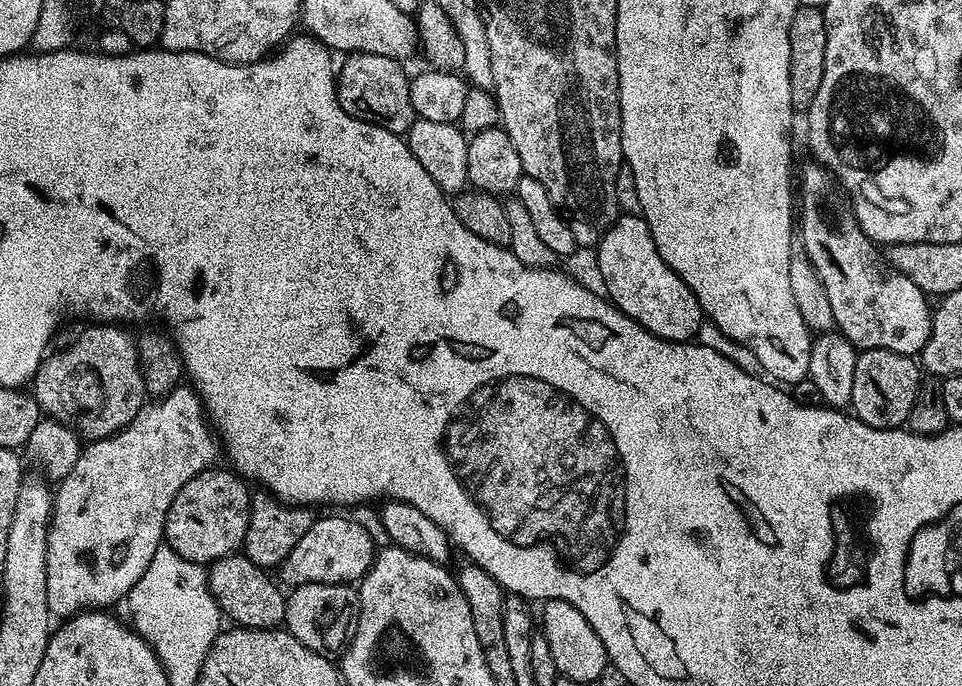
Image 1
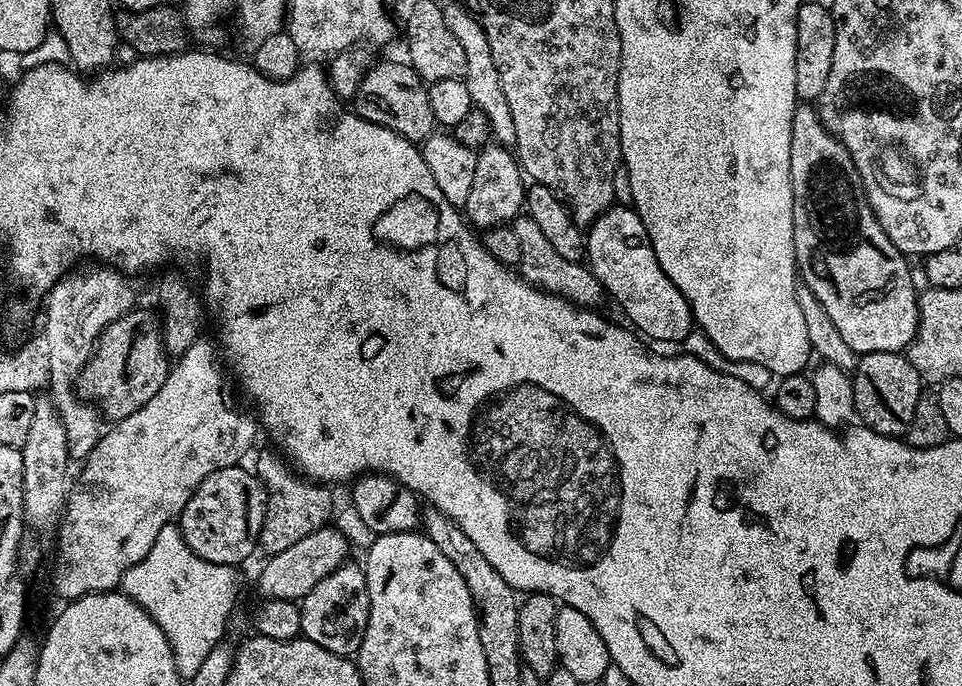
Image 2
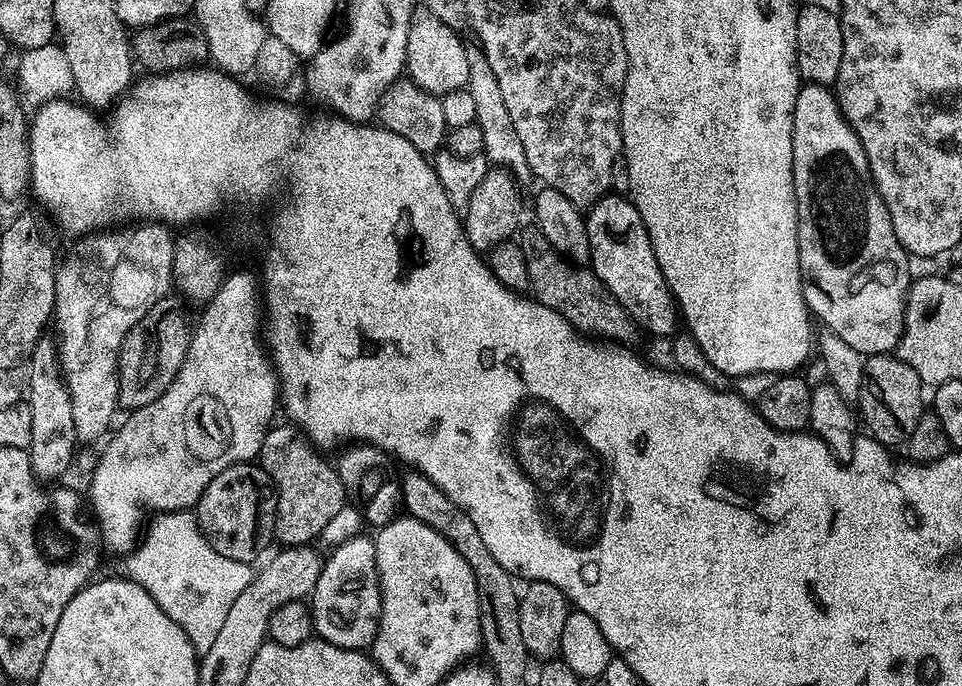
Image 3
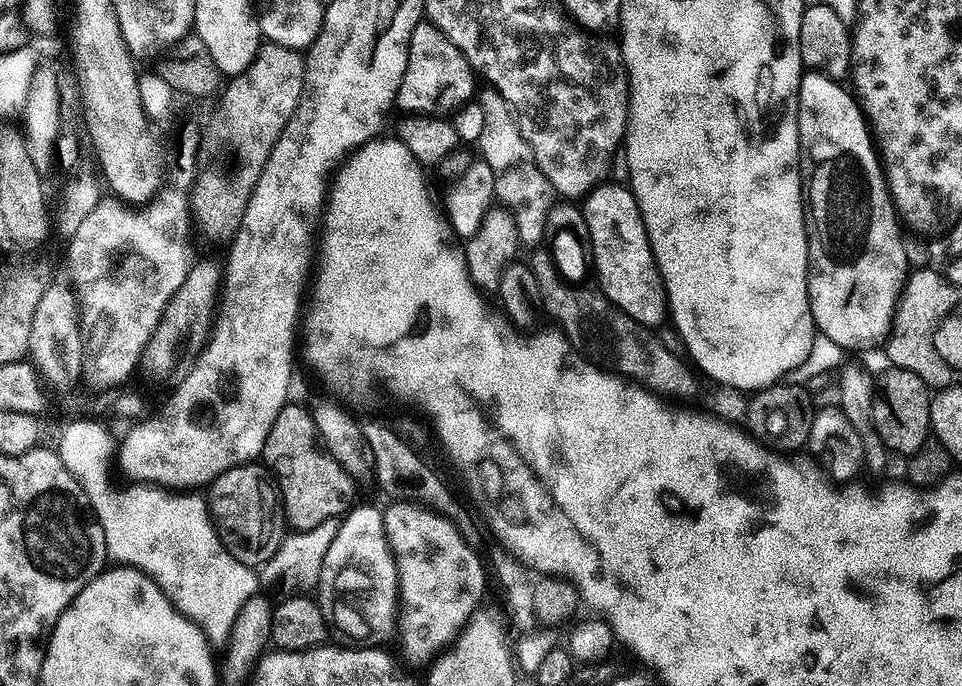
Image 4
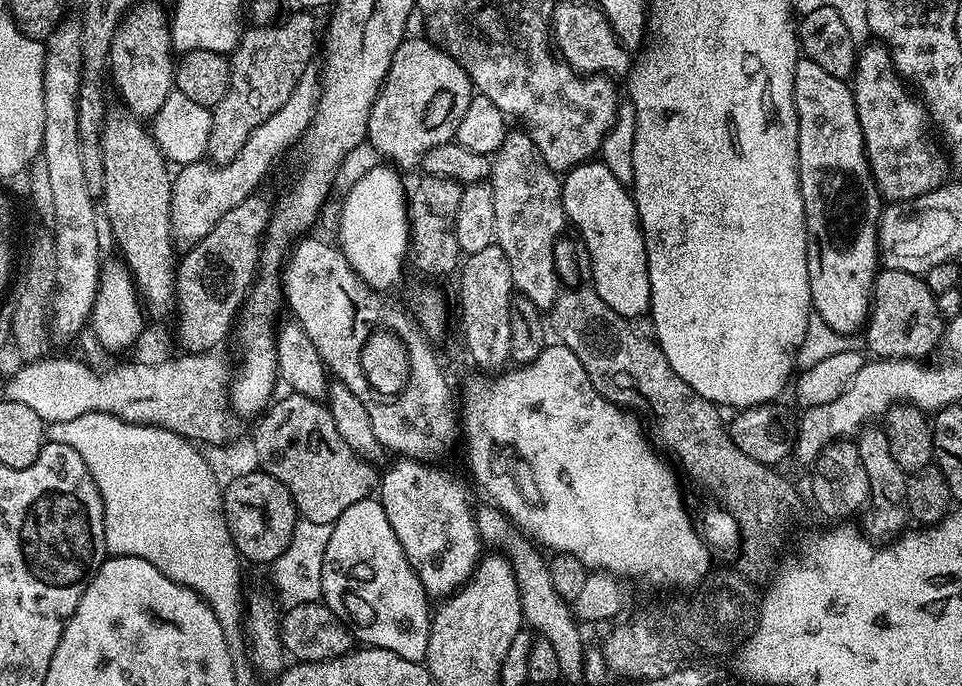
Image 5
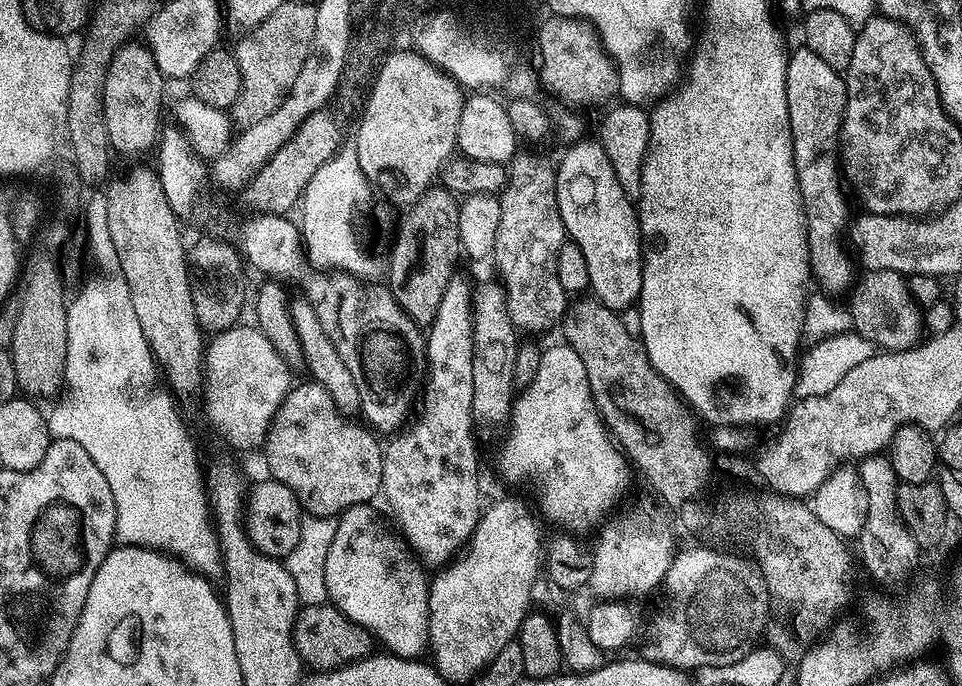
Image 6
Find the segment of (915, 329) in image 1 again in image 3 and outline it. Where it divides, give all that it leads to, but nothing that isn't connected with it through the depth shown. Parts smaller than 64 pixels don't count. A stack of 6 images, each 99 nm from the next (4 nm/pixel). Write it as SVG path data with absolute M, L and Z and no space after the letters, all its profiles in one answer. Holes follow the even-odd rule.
M805 83L796 99L792 117L792 169L798 214L800 281L808 311L817 321L820 319L824 323L827 331L838 334L846 346L854 346L854 350L866 358L891 353L899 345L900 335L904 332L904 310L910 287L910 256L898 242L892 215L880 197L866 150L852 123L841 111L840 102L831 87ZM848 228L860 231L856 249L849 256Z

